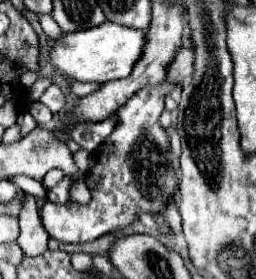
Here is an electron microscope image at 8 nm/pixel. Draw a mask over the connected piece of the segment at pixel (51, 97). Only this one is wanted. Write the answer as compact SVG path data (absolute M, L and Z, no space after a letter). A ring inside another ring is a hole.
M51 85L43 93L39 101L46 105L53 114L56 114L65 105L65 95L58 86Z

